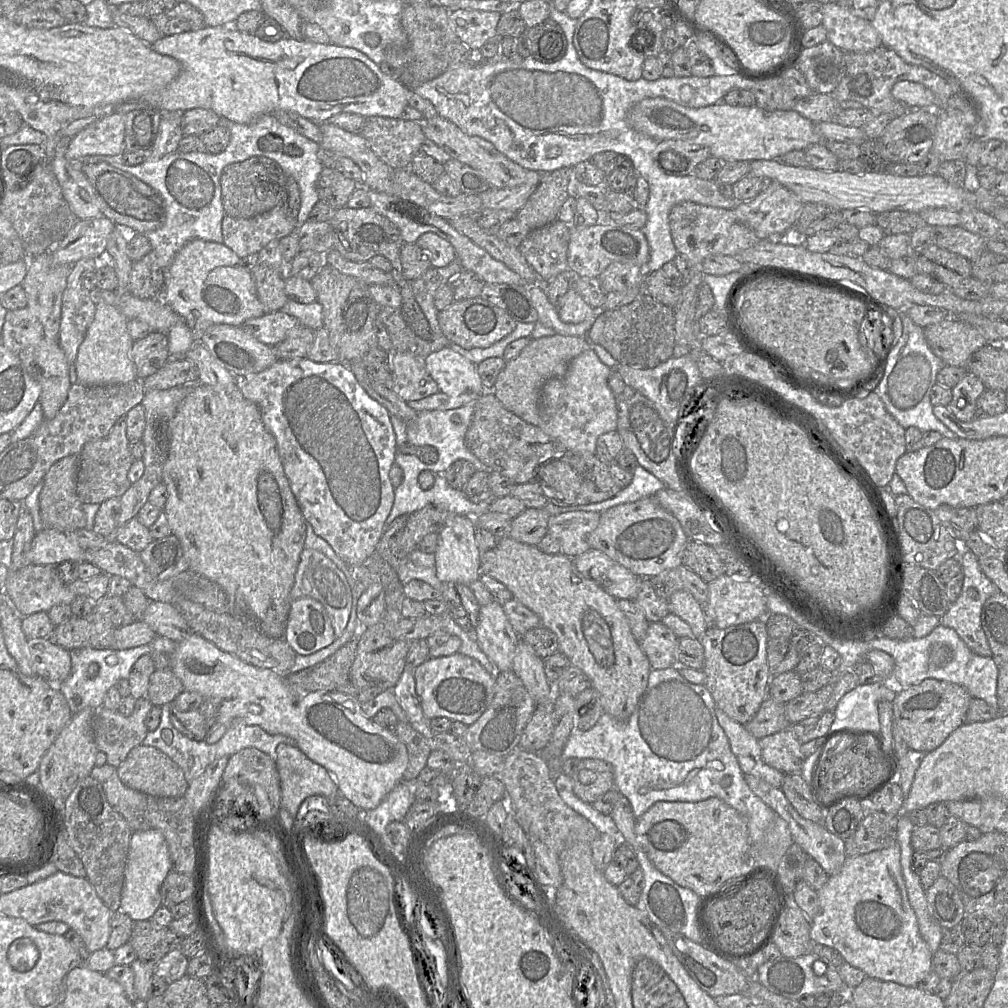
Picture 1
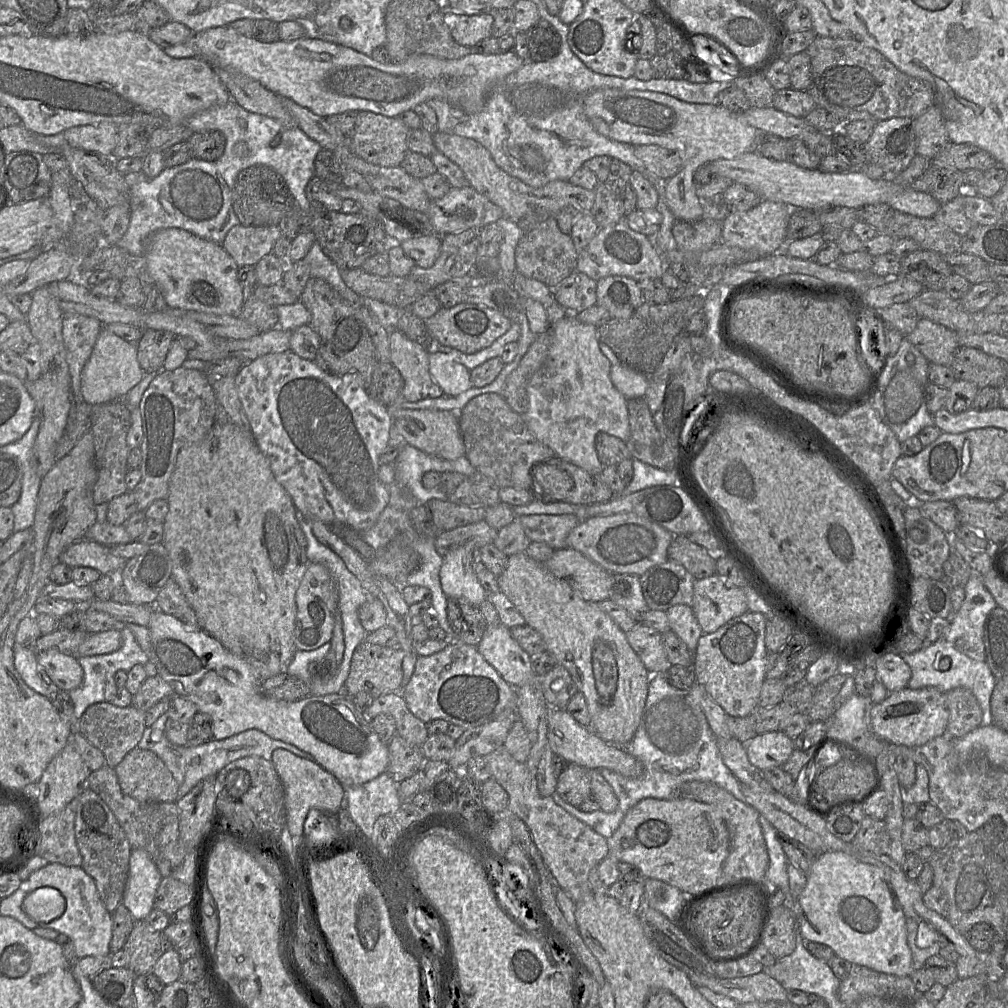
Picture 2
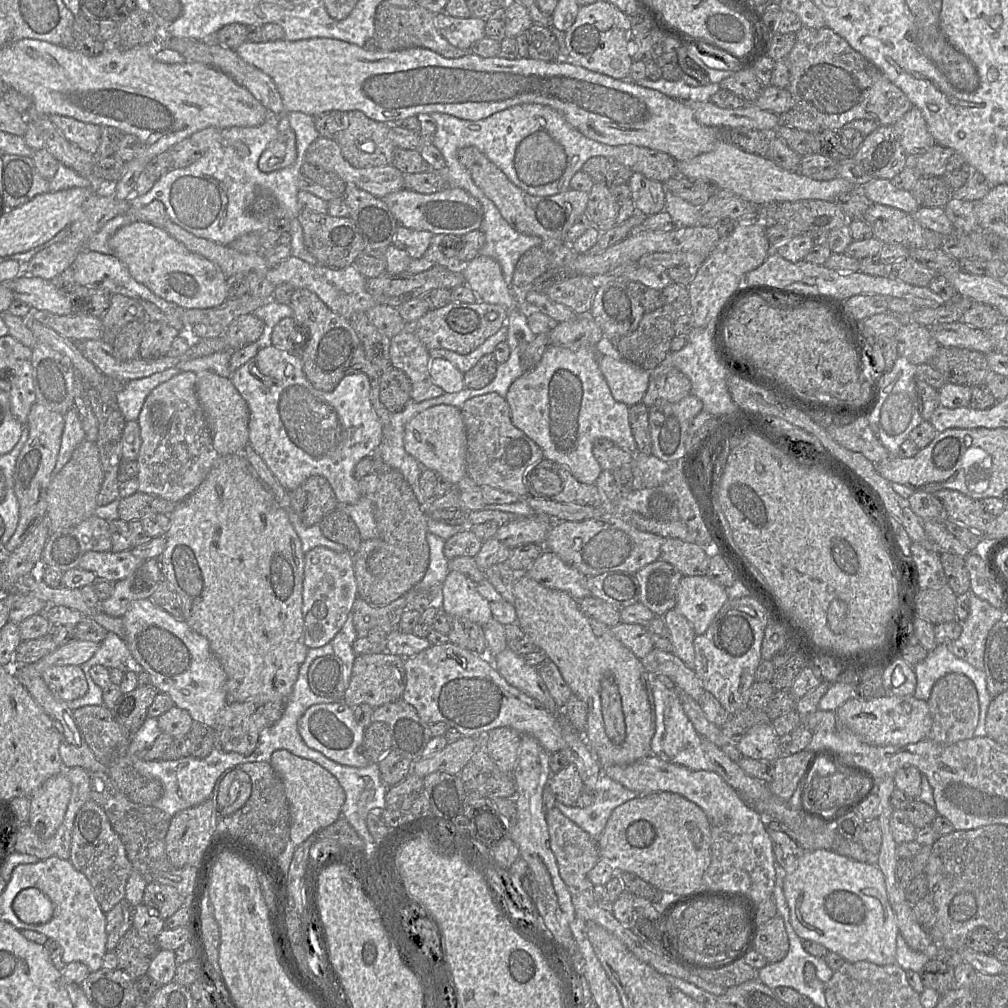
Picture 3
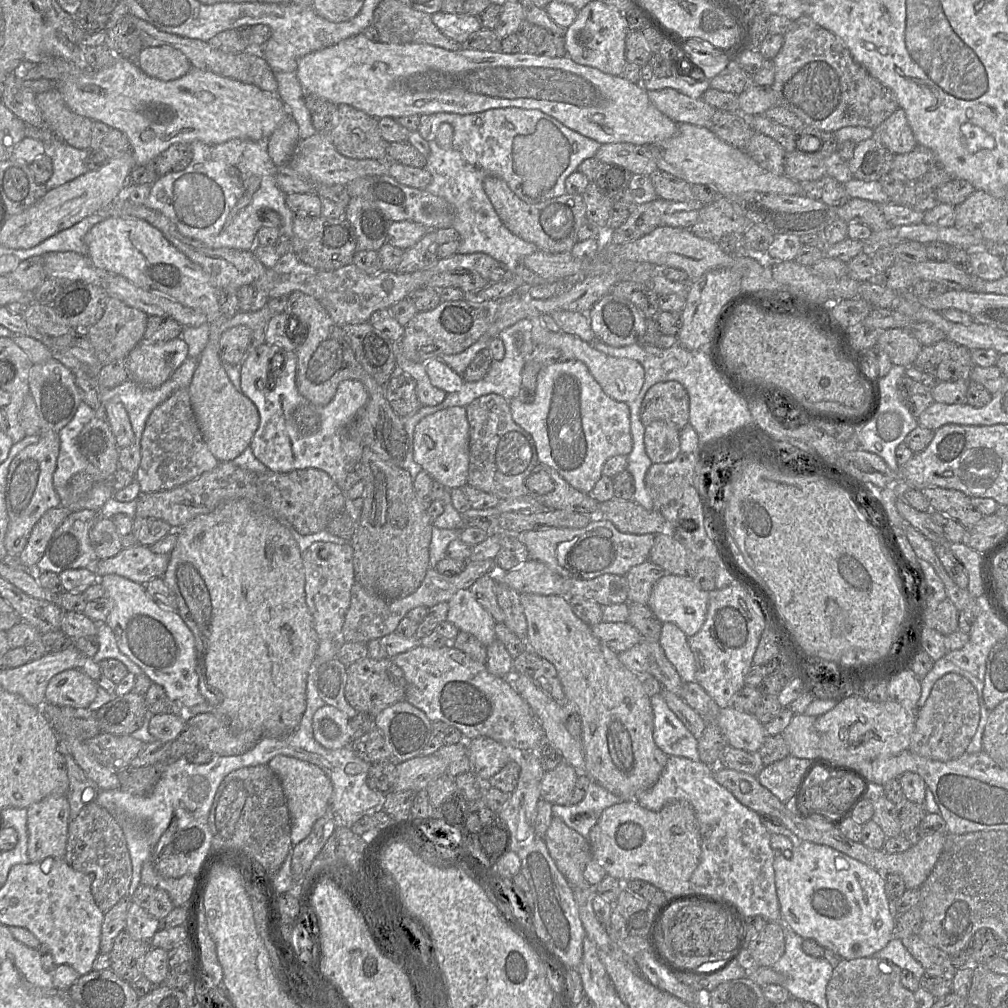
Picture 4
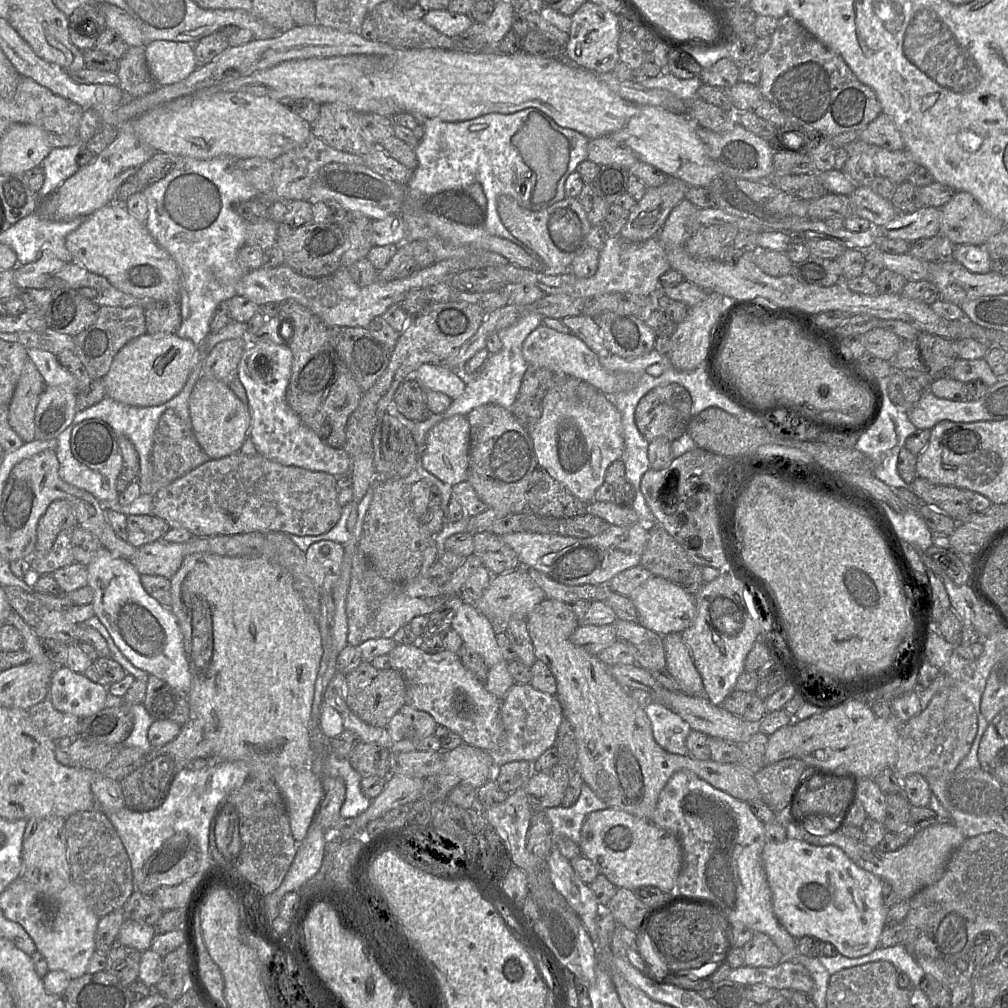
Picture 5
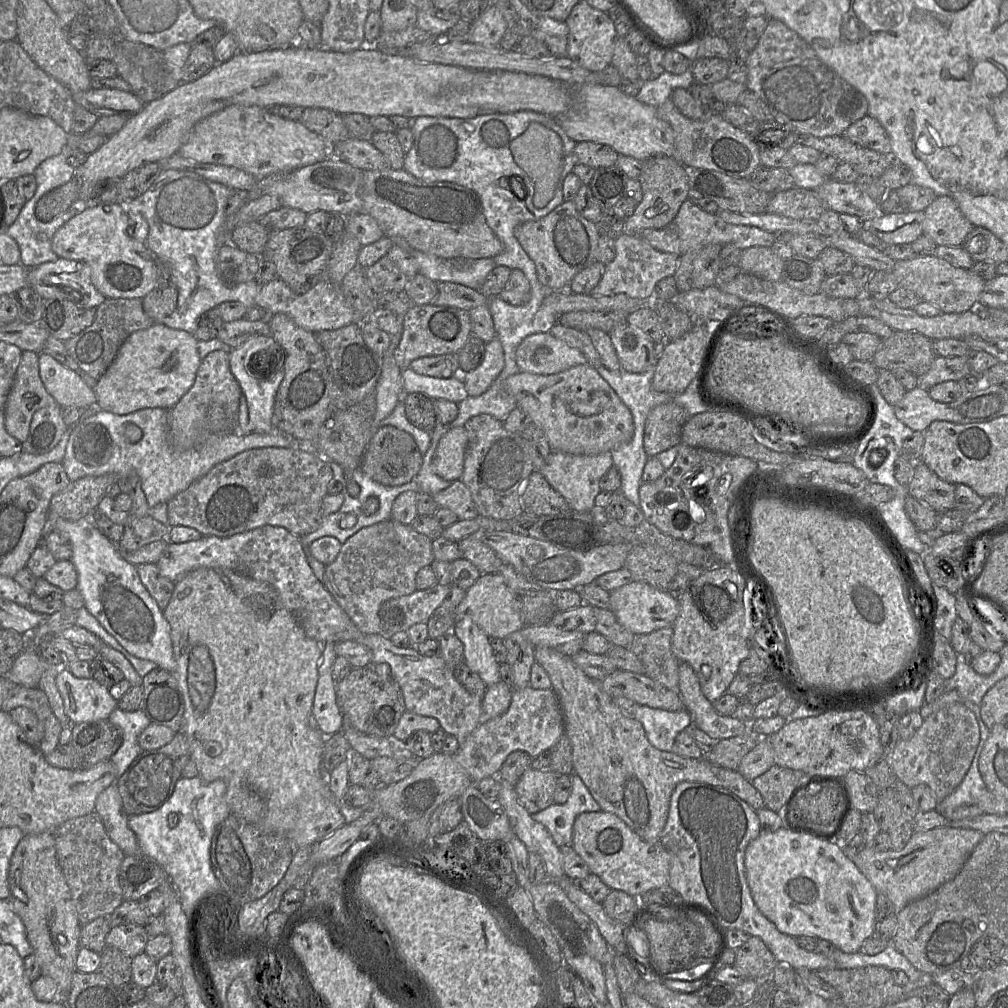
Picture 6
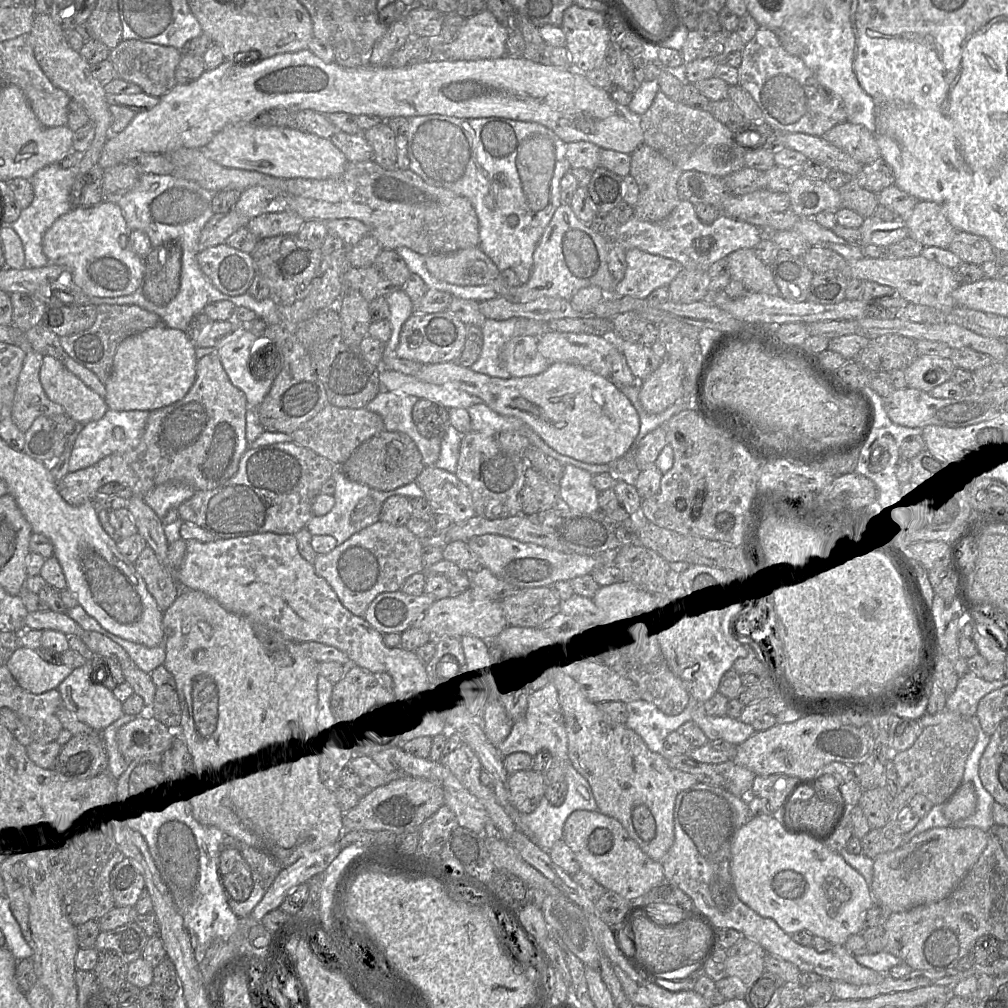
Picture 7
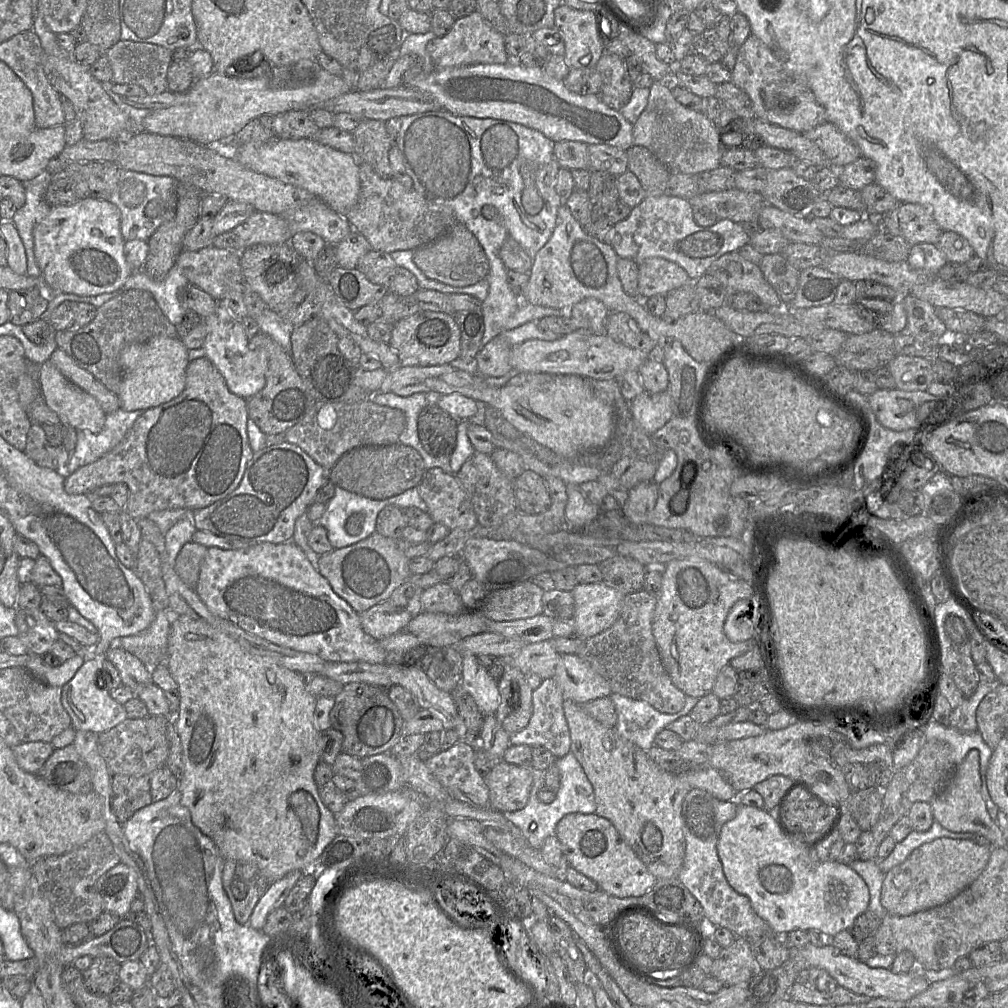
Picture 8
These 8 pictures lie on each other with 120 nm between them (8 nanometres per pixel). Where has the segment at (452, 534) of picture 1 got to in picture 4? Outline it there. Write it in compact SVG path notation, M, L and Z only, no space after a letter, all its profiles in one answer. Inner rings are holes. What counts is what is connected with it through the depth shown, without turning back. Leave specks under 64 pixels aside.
M470 589L456 592L448 601L447 620L460 631L476 637L484 646L489 646L496 638L496 622L485 610Z

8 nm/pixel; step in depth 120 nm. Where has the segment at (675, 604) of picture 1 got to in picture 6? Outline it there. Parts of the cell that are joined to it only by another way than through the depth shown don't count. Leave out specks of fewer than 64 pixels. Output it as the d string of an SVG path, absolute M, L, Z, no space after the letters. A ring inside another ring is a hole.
M686 662L679 664L679 694L692 718L693 726L711 738L721 740L750 732L749 723L732 716L723 716L714 709L701 691L696 673Z

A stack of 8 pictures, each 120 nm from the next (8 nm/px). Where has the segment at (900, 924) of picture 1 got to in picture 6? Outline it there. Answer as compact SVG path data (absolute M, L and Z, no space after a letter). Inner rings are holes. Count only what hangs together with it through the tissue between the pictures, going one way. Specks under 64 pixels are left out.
M785 826L773 832L761 830L758 837L748 844L745 850L744 864L746 879L756 906L766 918L775 924L780 932L792 937L808 935L815 936L818 939L825 939L830 941L844 953L859 952L863 941L873 935L875 923L877 921L875 907L878 893L857 866L844 854L843 846L838 841L826 841L808 834L796 833L787 829Z

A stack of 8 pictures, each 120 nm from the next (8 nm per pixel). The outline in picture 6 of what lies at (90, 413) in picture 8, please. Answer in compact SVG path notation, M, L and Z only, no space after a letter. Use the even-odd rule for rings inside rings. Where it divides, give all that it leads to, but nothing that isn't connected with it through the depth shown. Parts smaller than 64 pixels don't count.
M39 353L39 374L47 392L55 399L60 407L96 408L94 389L86 384L79 373L63 366L52 356Z

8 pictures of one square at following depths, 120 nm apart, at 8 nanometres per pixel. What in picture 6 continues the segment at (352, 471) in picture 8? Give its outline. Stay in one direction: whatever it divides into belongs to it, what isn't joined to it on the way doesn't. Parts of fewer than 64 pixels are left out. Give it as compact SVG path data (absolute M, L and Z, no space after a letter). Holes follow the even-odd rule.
M381 426L371 437L360 464L360 469L375 482L384 486L400 486L412 481L419 473L423 456L408 432L394 426Z

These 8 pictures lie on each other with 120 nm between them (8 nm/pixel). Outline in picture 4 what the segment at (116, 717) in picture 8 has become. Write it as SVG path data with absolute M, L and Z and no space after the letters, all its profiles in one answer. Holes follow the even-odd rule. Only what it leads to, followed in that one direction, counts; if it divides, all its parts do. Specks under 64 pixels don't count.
M76 668L61 671L49 680L45 691L46 702L88 708L97 695L96 682Z

